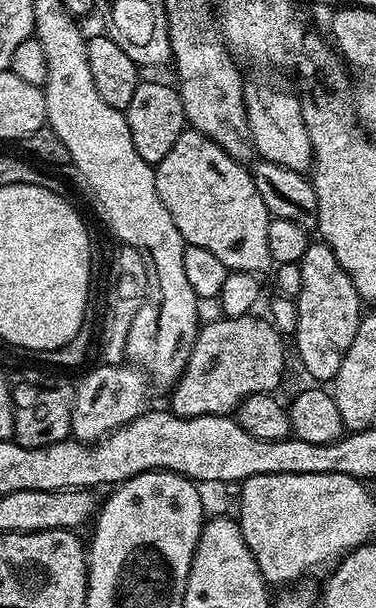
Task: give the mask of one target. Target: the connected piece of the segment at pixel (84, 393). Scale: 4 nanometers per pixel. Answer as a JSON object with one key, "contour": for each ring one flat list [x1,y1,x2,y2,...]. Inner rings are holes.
{"contour":[[134,365,98,366,80,381,71,399,71,435,80,443,93,443,111,435,118,427,133,421,149,407,149,380,140,368]]}

